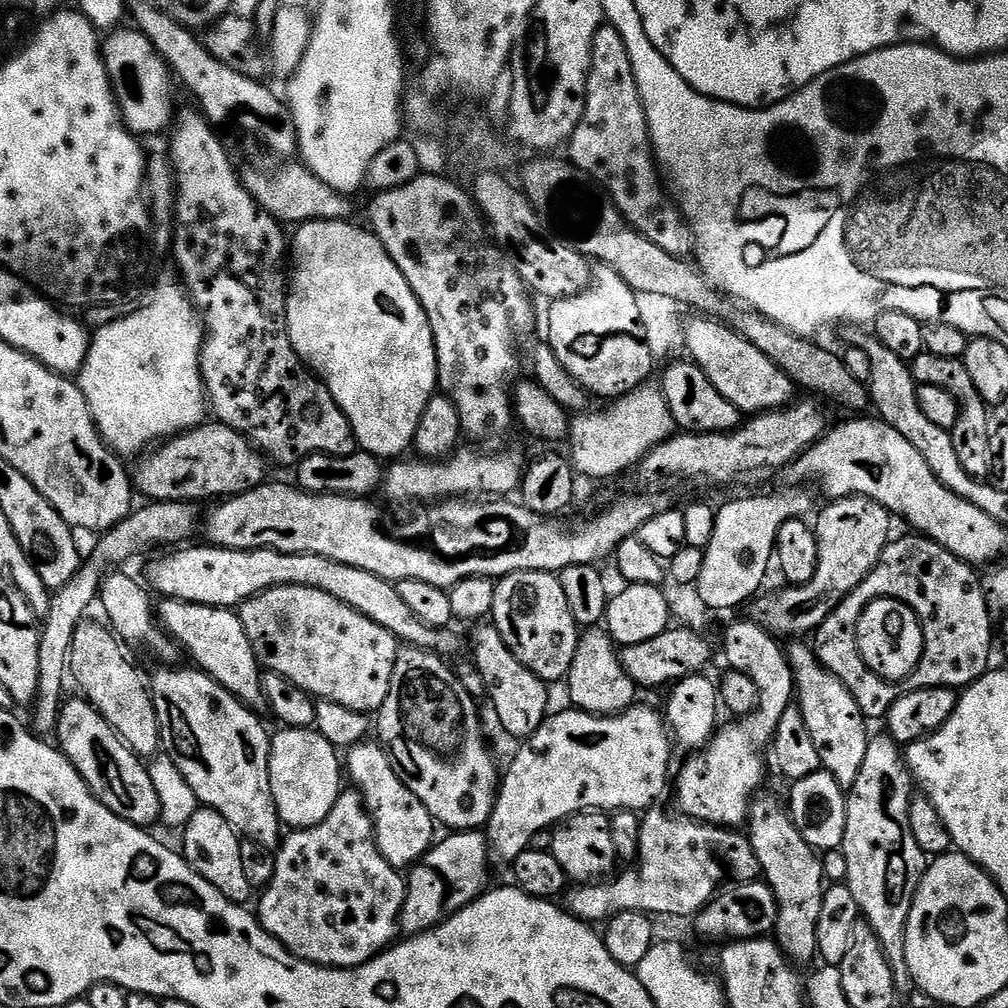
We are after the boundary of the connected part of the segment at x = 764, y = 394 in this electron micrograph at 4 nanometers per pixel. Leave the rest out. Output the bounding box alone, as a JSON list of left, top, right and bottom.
[683,318,794,414]

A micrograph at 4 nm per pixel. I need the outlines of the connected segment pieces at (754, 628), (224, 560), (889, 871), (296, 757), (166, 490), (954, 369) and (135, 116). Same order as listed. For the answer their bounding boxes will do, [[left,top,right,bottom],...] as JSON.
[[675,618,794,830],[147,546,460,657],[842,735,926,926],[268,727,342,830],[134,422,266,502],[911,352,994,478],[102,26,174,138]]

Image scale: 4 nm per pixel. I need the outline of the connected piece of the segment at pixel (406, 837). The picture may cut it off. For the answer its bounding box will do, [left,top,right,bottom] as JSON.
[346,742,438,870]

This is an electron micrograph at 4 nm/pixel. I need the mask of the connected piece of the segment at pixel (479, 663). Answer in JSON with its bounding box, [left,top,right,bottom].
[472,626,550,738]

